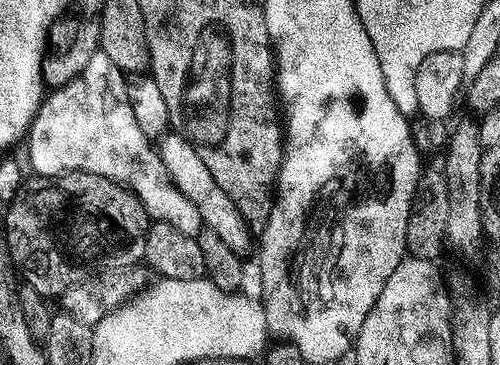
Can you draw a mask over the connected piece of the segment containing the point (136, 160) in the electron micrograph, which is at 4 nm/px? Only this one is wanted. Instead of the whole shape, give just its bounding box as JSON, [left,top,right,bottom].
[24,49,204,237]

